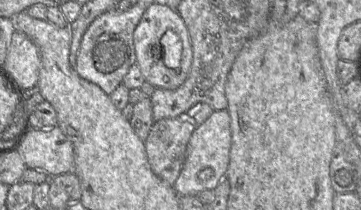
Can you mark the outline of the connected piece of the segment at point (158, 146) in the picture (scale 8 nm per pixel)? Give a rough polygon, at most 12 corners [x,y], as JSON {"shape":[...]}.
{"shape":[[197,103],[154,121],[144,144],[157,177],[174,185],[192,132],[213,112]]}

